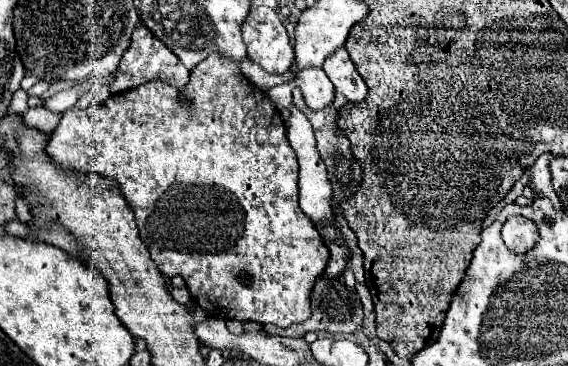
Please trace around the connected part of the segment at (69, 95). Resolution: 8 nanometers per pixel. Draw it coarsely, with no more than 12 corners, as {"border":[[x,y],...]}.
{"border":[[80,87],[64,89],[44,103],[52,113],[76,105]]}

